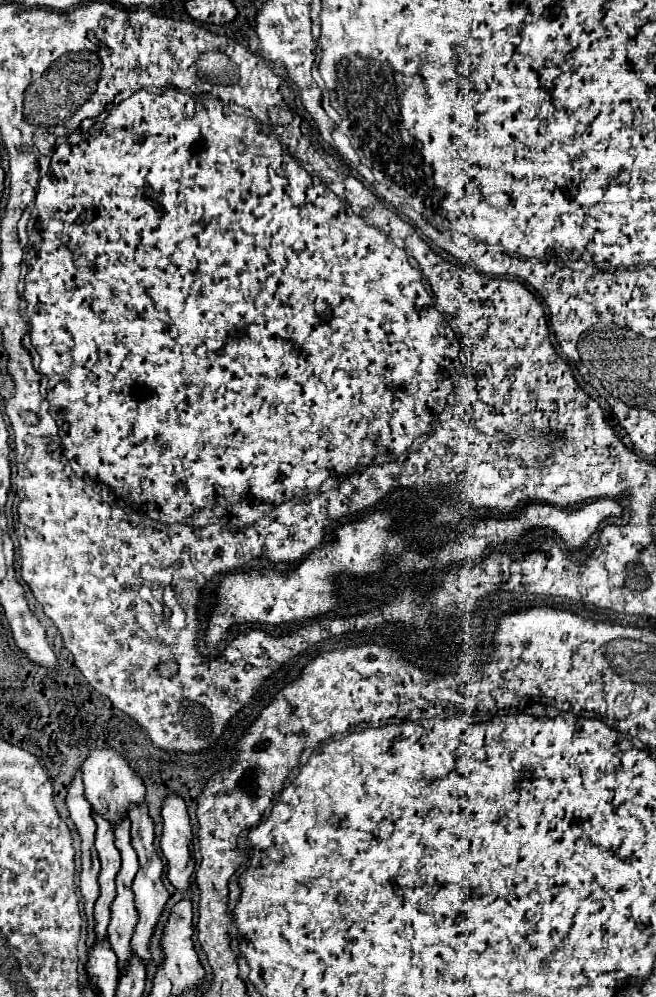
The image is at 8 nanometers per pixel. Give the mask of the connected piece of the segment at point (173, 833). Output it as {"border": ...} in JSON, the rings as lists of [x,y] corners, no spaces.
{"border":[[[168,794],[162,800],[162,838],[160,848],[168,860],[168,880],[180,890],[186,892],[190,876],[194,870],[194,856],[190,854],[192,842],[192,824],[186,810],[186,802],[176,794]]]}

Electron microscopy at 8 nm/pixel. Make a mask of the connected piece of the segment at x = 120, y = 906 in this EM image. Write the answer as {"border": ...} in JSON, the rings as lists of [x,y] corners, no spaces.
{"border":[[[128,816],[118,820],[114,828],[114,836],[116,836],[116,848],[122,854],[122,868],[116,876],[116,898],[110,906],[112,916],[108,926],[108,938],[110,938],[112,950],[118,956],[118,966],[122,968],[122,960],[130,956],[130,938],[134,932],[134,924],[138,920],[136,908],[134,908],[134,894],[132,894],[132,880],[138,872],[138,860],[130,840]]]}

